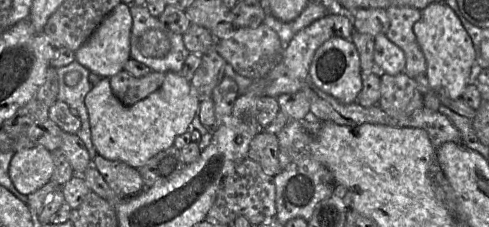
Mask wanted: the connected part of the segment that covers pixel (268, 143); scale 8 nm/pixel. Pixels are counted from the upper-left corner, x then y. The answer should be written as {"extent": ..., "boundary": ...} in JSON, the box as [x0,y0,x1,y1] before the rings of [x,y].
{"extent":[248,130,282,177],"boundary":[[[262,130],[251,141],[248,157],[274,177],[282,171],[278,158],[279,152],[277,135]]]}

